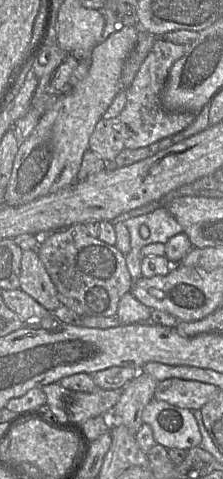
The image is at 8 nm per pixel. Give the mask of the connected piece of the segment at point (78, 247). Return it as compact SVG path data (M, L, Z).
M76 224L63 230L40 236L37 252L57 291L78 301L86 316L112 317L117 314L121 297L130 292L132 278L124 255L115 245L102 242L90 236L83 224Z

